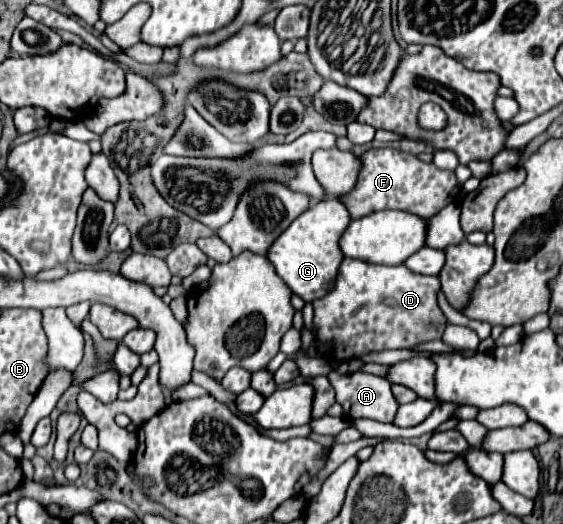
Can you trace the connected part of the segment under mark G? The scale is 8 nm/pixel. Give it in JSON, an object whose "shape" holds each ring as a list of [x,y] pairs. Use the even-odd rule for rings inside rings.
{"shape":[[[338,198],[314,202],[270,246],[268,260],[274,264],[276,274],[304,302],[322,298],[326,292],[330,292],[334,288],[338,268],[344,260],[344,254],[340,250],[340,236],[350,226],[350,222],[352,222],[350,212],[346,212],[346,206]]]}

